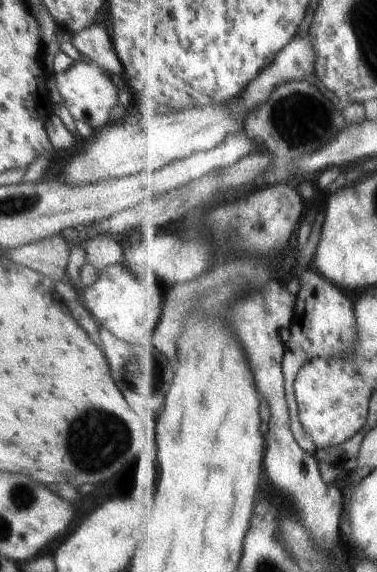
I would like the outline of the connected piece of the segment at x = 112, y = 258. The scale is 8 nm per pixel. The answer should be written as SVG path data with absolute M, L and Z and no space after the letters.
M101 233L87 240L83 248L86 252L86 262L98 270L109 265L121 265L124 262L125 248L121 248L113 238L103 236Z

